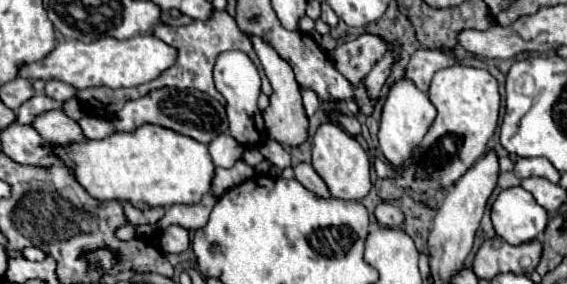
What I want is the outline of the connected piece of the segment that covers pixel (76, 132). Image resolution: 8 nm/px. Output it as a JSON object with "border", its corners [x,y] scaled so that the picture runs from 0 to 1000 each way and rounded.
{"border":[[[86,387],[69,401],[55,437],[79,500],[86,507],[118,507],[118,500],[150,500],[143,451],[132,423],[115,408],[108,387]]]}

